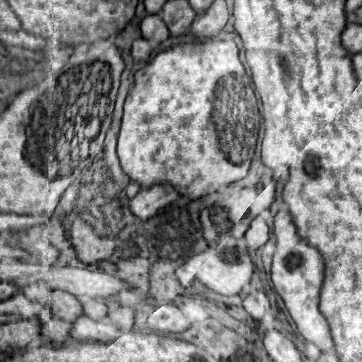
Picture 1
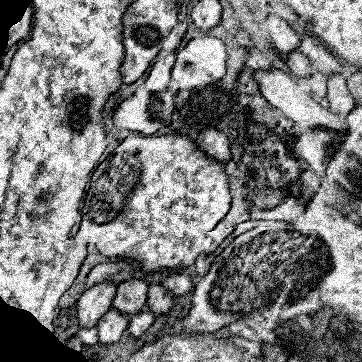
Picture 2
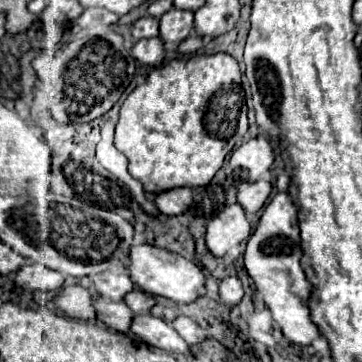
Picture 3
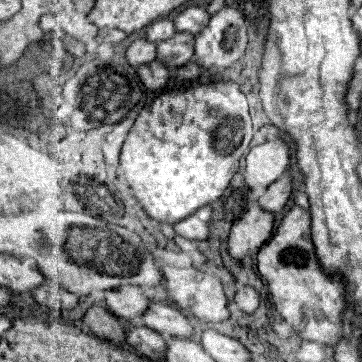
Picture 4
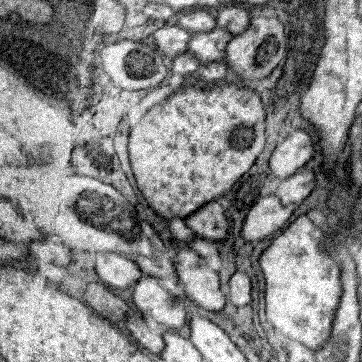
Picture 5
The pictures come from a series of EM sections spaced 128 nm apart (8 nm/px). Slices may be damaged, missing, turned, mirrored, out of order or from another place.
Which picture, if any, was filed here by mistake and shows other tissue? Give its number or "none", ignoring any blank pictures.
none

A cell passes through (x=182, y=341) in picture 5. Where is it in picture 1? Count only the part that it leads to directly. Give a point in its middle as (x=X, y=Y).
(x=84, y=327)

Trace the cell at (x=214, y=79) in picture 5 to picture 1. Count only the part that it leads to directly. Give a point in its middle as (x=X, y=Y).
(x=209, y=25)

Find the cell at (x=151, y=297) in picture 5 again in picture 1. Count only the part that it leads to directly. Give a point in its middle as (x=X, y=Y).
(x=123, y=317)

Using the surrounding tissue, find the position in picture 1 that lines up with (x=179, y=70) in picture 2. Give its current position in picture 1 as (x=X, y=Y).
(x=245, y=243)

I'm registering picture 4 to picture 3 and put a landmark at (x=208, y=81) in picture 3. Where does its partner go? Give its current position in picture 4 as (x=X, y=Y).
(x=214, y=96)

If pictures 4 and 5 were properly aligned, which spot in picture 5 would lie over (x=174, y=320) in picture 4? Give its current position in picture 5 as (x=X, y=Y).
(x=159, y=302)

